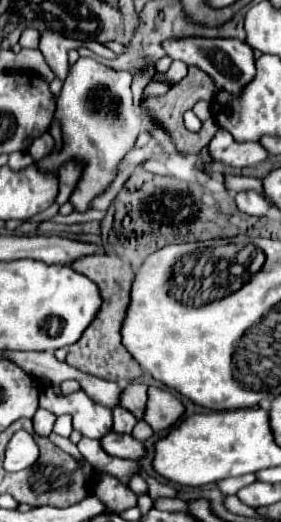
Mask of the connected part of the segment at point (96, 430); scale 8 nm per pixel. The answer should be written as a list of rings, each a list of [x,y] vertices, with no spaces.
[[[46,387],[40,393],[40,407],[56,415],[72,415],[74,429],[90,439],[100,439],[112,431],[112,411],[94,403],[82,389],[70,395],[54,395],[52,387]]]

